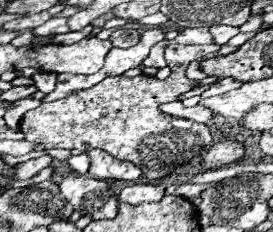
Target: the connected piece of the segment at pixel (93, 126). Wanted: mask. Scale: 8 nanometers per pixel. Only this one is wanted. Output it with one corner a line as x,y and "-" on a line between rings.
173,42
165,50
165,60
171,68
171,74
165,80
157,80
145,74
135,76
135,82
133,78
111,76
87,90
81,90
81,94
43,102
39,108
29,110
21,120
25,140
35,142
37,150
67,148
87,152
93,148
101,148
113,158
129,160
139,166
147,180
159,180
167,176
173,168
187,164
205,146
213,144
211,132
205,124
163,114
159,105
165,101
179,100
182,94
192,90
197,81
185,76
187,66
191,64
191,60
201,60
205,54
217,50
217,44
183,46

